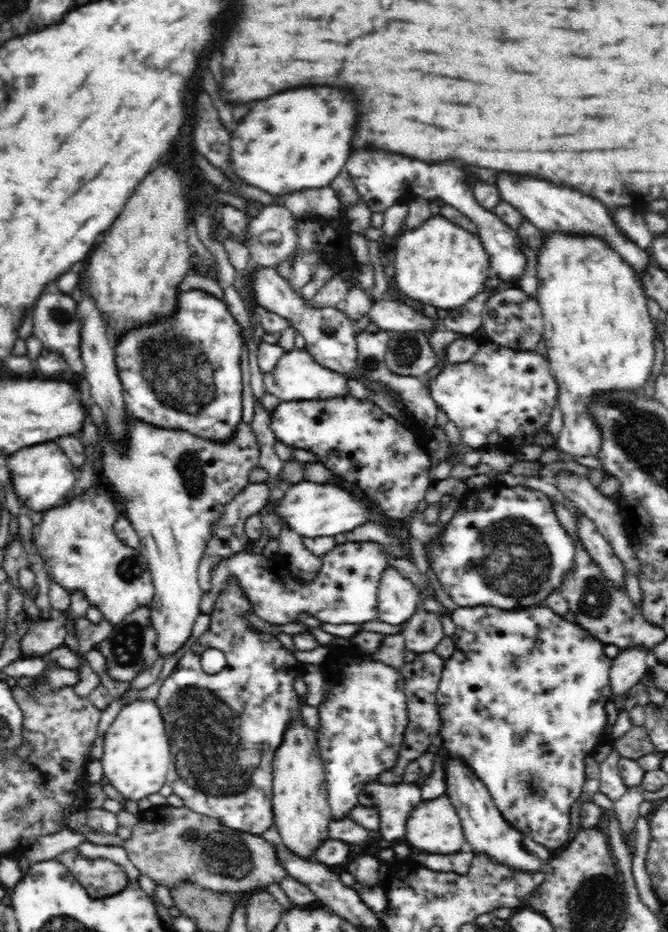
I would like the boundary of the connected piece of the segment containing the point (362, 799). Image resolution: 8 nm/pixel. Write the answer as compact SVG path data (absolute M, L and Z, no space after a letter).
M420 783L377 784L364 786L358 796L359 805L374 807L380 815L379 831L386 840L404 836L406 821L412 810L423 802Z

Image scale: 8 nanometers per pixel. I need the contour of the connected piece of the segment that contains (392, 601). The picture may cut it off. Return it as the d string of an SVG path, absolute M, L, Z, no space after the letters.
M391 565L383 570L377 592L377 620L402 624L417 611L419 589Z

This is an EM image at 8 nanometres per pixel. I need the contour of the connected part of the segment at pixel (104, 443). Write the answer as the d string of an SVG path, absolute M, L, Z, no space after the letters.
M139 417L128 418L128 422L124 422L124 418L122 418L122 427L124 427L125 432L122 433L122 436L115 436L113 440L110 440L110 436L108 436L106 432L100 434L102 438L100 438L98 446L102 448L102 452L100 452L100 464L102 464L102 470L104 470L101 477L105 480L110 480L110 486L114 486L118 498L121 499L120 504L123 515L132 523L132 526L136 529L136 533L140 536L141 540L138 546L138 552L144 555L148 561L155 588L155 596L148 606L151 610L151 624L156 629L158 654L160 656L166 656L167 658L184 646L184 642L186 642L192 634L192 626L194 626L196 618L202 613L200 610L200 601L203 599L205 592L200 588L198 582L200 560L203 559L207 543L211 540L212 536L215 535L215 527L218 526L220 516L223 515L224 507L226 507L231 500L234 500L234 497L241 490L244 490L244 487L249 483L248 476L250 476L250 471L254 467L259 466L260 449L254 431L255 428L252 425L244 423L242 420L238 423L233 435L225 443L216 443L216 441L204 439L204 437L200 437L200 435L194 435L190 433L190 431L184 431L182 429L172 430L164 427L156 428L156 426L148 424L148 422L142 422L142 420L138 420L138 418Z

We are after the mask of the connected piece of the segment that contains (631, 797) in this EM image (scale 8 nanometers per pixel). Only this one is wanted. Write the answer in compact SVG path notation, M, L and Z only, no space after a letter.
M642 785L627 787L624 796L614 802L614 811L621 829L622 840L625 844L635 830L634 826L639 816L639 807L644 801L644 791Z

